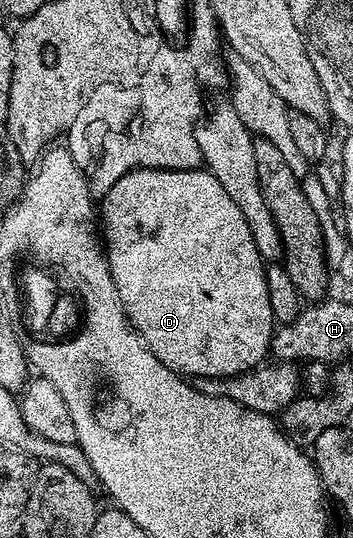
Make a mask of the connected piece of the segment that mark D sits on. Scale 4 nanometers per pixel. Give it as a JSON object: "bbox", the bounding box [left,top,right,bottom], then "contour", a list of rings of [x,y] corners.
{"bbox":[101,167,276,378],"contour":[[[202,167],[189,170],[165,170],[164,168],[138,168],[122,176],[107,191],[101,200],[101,236],[105,241],[107,261],[113,274],[113,286],[117,286],[119,300],[123,304],[123,313],[127,315],[132,328],[147,343],[147,348],[169,370],[184,378],[193,376],[236,376],[258,368],[268,359],[271,351],[271,334],[276,327],[273,310],[270,308],[269,288],[266,286],[266,269],[263,255],[249,234],[249,222],[233,198],[225,191],[225,186],[217,182],[211,172]]]}

